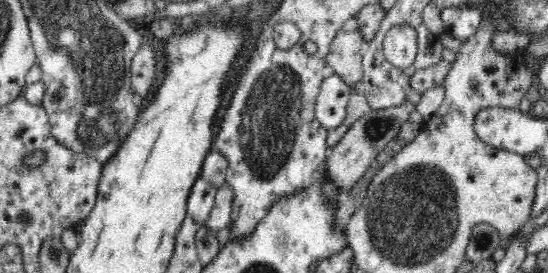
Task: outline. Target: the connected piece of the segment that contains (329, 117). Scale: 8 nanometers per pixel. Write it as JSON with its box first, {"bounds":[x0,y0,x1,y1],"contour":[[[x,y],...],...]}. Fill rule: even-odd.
{"bounds":[315,73,350,129],"contour":[[[336,73],[323,79],[315,101],[315,117],[324,128],[335,129],[343,124],[350,87]]]}

